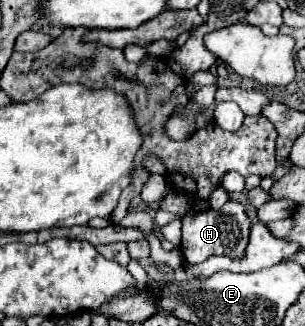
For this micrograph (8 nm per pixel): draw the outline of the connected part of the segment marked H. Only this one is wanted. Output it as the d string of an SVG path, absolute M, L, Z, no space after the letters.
M229 201L219 211L203 211L195 215L183 217L183 243L181 243L181 255L185 265L193 267L197 263L203 263L211 255L227 255L231 259L243 259L243 251L247 249L251 231L251 221L247 217L247 211L241 203Z

